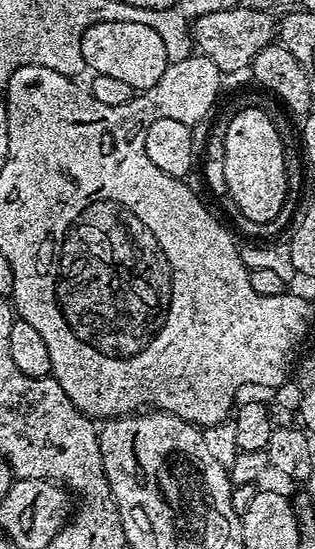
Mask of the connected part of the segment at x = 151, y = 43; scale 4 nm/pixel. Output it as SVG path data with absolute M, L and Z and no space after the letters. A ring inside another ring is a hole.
M132 21L94 23L82 38L82 56L94 75L116 77L133 87L135 92L147 91L156 85L168 66L160 33L156 33L156 29L148 29L148 25L132 25Z

